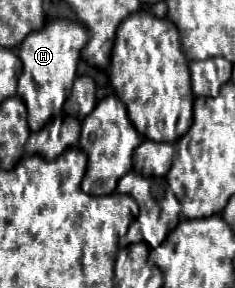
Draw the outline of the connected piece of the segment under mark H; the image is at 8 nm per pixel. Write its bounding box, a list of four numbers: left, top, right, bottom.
[17,19,87,132]

